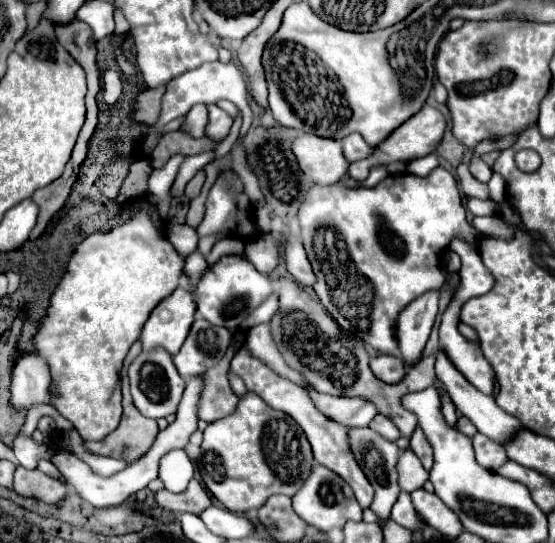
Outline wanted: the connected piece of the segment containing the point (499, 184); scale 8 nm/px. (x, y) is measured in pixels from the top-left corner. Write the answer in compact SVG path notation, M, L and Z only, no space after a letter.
M494 172L490 181L488 182L488 187L490 191L490 195L492 195L492 201L496 201L496 203L500 203L502 199L505 199L505 189L506 183L498 173Z

